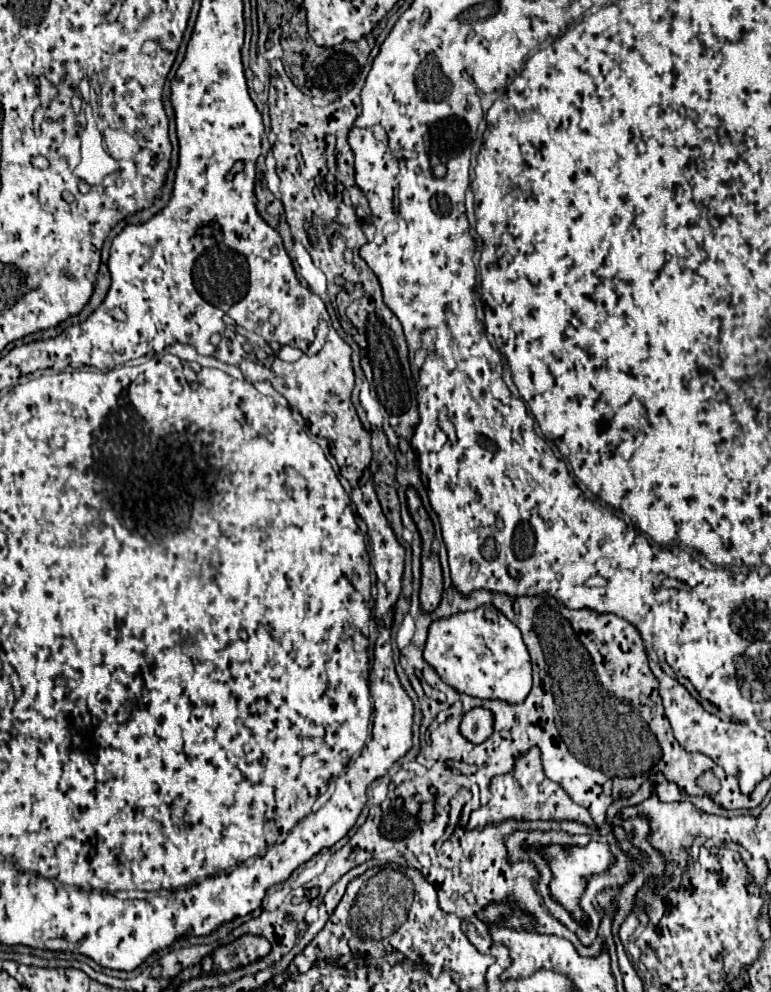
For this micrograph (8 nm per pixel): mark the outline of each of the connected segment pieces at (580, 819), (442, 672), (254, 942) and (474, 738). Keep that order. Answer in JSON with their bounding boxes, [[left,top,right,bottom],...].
[[468,745,596,831],[424,605,532,705],[212,935,270,973],[460,707,492,745]]

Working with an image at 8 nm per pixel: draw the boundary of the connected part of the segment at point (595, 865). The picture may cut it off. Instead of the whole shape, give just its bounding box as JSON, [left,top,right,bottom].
[544,841,612,919]

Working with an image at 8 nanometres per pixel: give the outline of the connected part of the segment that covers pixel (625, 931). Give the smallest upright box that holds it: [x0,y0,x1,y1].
[619,913,640,947]

